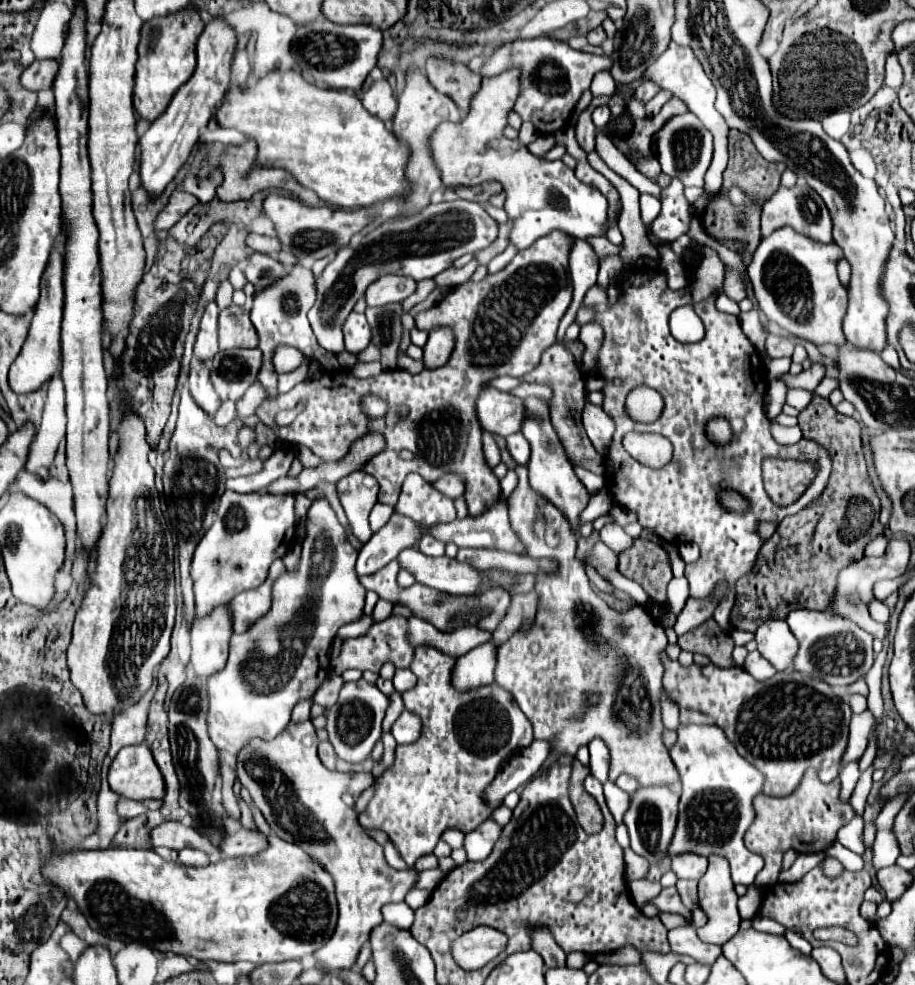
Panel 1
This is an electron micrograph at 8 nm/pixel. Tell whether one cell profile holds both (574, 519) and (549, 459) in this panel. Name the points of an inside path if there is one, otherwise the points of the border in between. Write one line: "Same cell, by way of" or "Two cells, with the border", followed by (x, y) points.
Same cell, by way of (572, 514)

